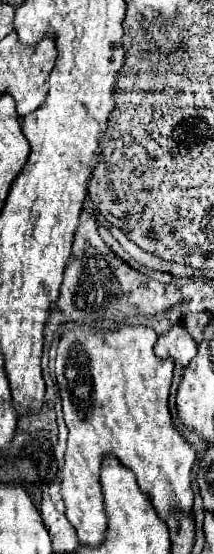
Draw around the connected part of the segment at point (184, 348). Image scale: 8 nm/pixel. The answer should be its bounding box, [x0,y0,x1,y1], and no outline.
[154,323,196,369]

